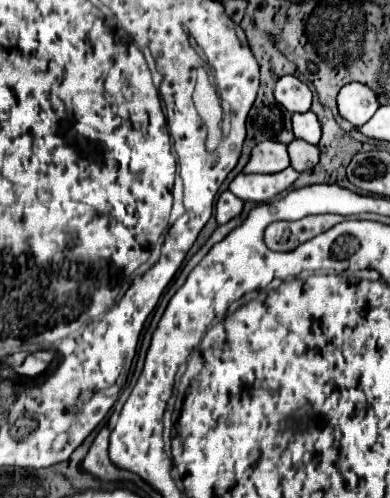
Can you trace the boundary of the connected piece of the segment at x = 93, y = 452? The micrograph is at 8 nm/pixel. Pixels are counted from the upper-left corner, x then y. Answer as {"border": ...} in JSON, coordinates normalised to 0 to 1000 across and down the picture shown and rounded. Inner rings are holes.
{"border":[[[264,855],[249,871],[249,880],[238,884],[218,924],[213,924],[213,940],[238,952],[244,960],[259,960],[259,964],[274,964],[274,968],[290,968],[290,964],[336,964],[331,948],[315,948],[305,940],[295,940],[279,924],[279,912],[274,912],[274,900],[279,900],[279,859]]]}

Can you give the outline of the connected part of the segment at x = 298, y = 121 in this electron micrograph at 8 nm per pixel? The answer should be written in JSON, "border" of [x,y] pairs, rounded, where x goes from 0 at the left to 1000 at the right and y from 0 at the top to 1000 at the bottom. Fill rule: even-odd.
{"border":[[[803,225],[751,229],[751,265],[756,265],[756,277],[787,281],[792,289],[813,289],[823,277],[823,253],[813,233]]]}

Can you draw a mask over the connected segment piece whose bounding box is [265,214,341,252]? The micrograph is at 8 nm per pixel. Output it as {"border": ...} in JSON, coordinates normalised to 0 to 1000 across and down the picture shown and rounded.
{"border":[[[823,430],[823,434],[787,434],[762,446],[700,446],[679,462],[679,490],[710,506],[756,502],[767,490],[828,470],[833,462],[854,458],[874,446],[874,434],[859,430]]]}

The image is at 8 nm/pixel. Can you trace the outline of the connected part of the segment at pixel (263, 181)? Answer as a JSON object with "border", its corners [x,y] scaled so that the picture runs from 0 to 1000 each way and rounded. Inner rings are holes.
{"border":[[[746,333],[715,349],[613,349],[587,369],[587,382],[618,402],[685,406],[736,382],[762,357],[767,345]]]}

